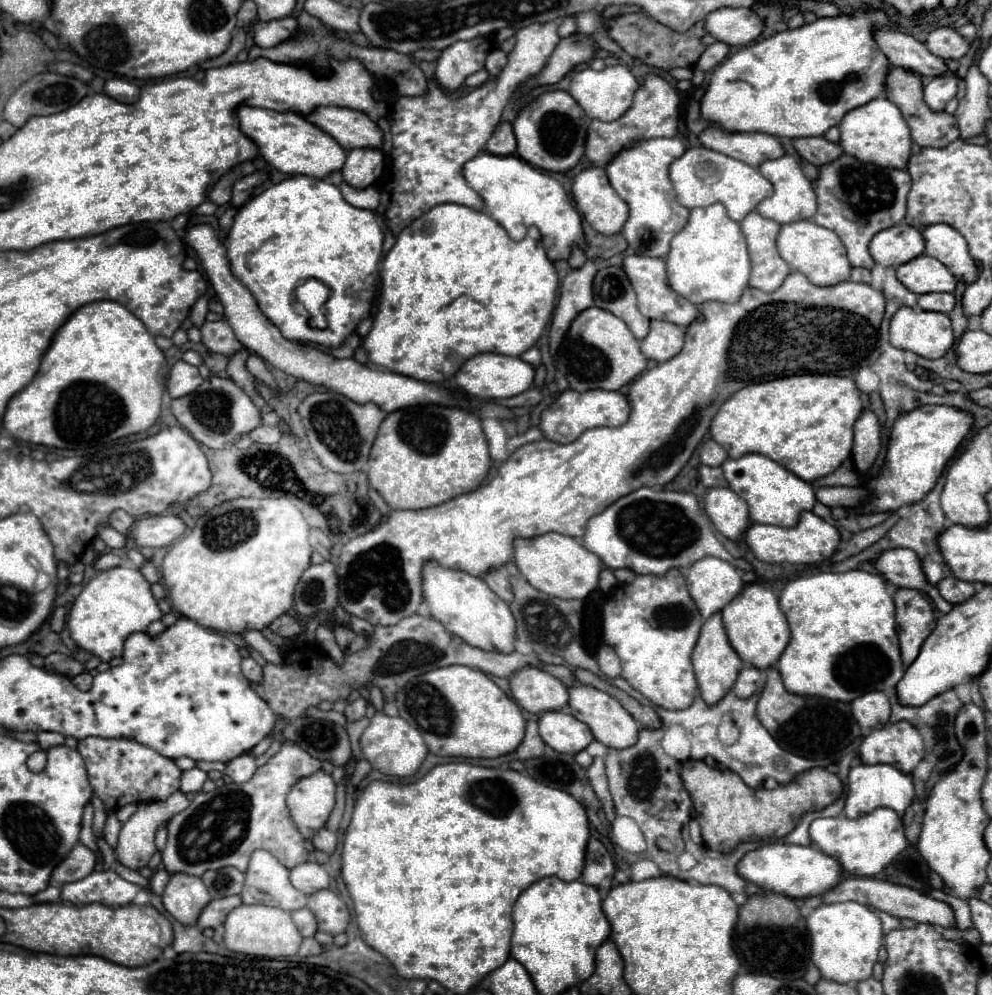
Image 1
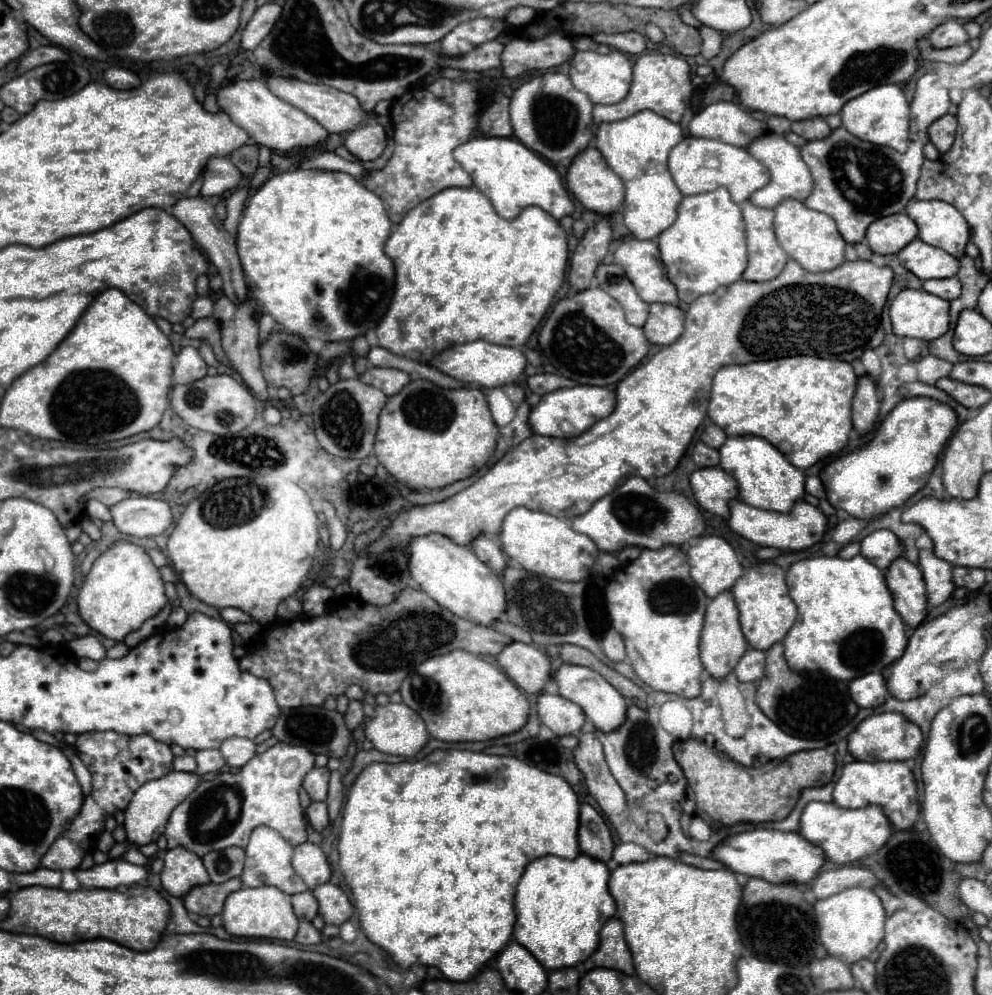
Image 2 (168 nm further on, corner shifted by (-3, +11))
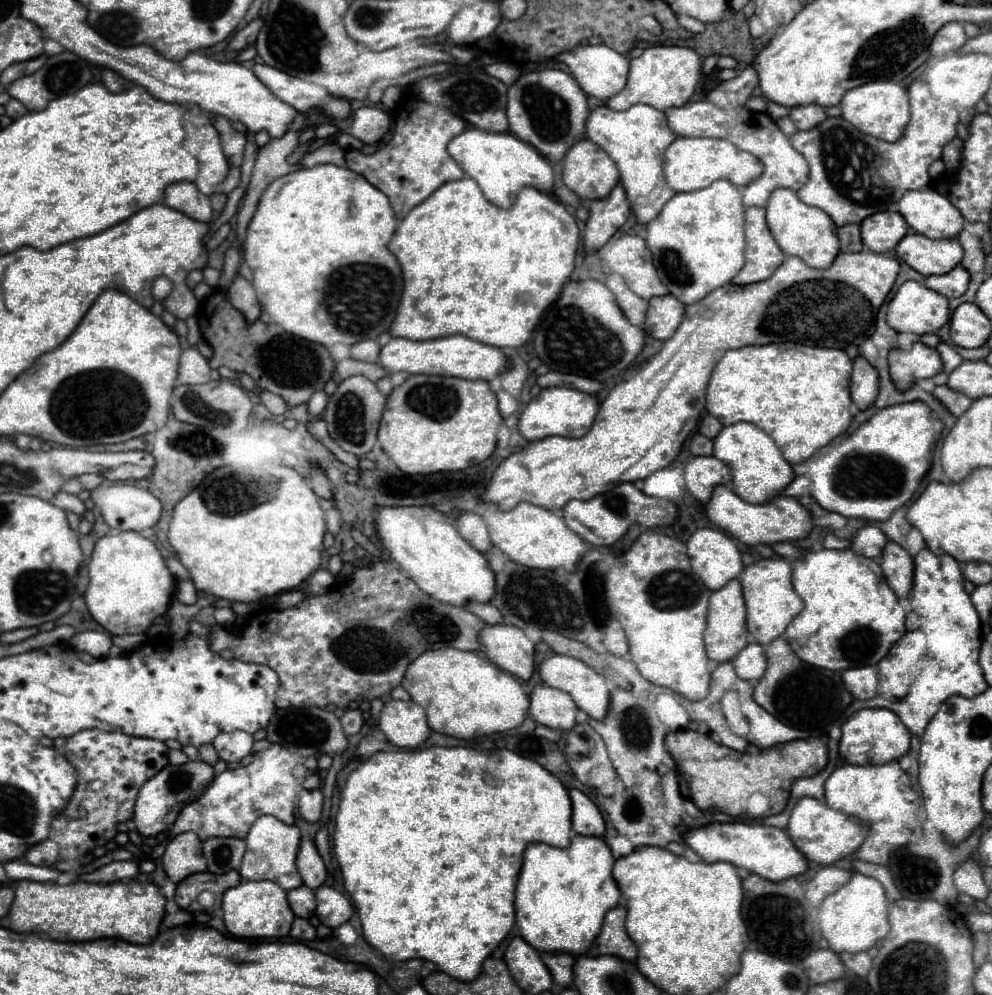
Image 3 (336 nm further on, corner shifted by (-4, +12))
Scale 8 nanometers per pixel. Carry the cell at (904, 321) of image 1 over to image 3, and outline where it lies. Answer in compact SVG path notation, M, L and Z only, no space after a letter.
M905 281L889 301L887 323L899 333L935 333L949 321L949 301L923 283Z

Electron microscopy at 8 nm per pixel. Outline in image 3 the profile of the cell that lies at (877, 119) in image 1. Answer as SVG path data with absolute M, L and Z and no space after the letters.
M871 81L849 89L839 103L843 119L847 119L861 133L879 137L883 141L895 141L903 135L905 125L909 123L909 95L907 89L893 81Z

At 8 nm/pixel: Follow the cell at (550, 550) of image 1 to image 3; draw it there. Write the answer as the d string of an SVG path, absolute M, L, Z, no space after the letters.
M519 503L511 511L501 509L487 509L483 513L483 519L489 527L491 543L501 549L511 561L523 563L525 567L533 569L559 569L575 571L579 559L587 553L587 543L575 535L565 523L559 513L547 511L543 507L531 505L531 503Z

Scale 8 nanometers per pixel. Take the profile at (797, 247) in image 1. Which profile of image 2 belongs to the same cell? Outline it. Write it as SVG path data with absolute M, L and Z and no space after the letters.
M784 200L782 204L778 204L774 208L776 218L774 218L774 230L776 230L776 238L778 244L784 248L784 252L794 258L798 264L802 264L802 268L806 268L808 272L826 272L826 270L834 270L840 264L846 262L844 258L844 250L846 250L846 242L842 240L836 222L816 210L810 210L808 206L804 206L798 200Z

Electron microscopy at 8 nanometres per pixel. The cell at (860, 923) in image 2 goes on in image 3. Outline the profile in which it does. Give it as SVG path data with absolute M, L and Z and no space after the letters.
M853 869L851 879L839 891L827 895L825 901L821 903L821 907L819 907L821 933L829 941L829 947L835 953L867 951L889 933L887 909L889 909L889 901L885 897L883 885L877 879L867 877Z

